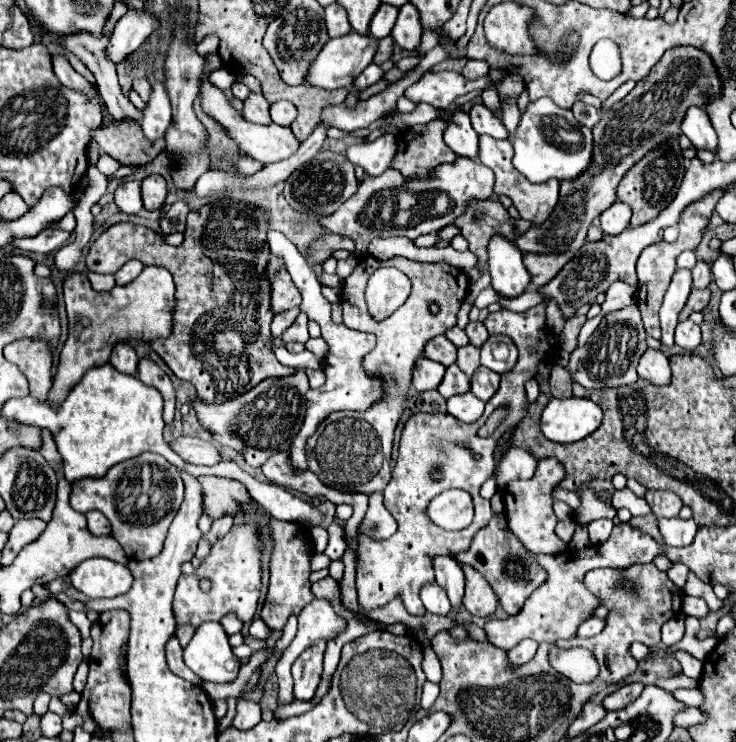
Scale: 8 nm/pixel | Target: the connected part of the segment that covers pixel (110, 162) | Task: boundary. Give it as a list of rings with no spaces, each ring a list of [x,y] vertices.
[[[102,154],[100,156],[100,160],[98,160],[98,170],[102,170],[106,176],[112,176],[118,168],[120,168],[120,164],[114,160],[114,158],[110,158],[110,156],[106,156],[106,154]]]

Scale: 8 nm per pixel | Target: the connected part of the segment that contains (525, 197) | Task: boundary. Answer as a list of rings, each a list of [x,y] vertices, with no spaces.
[[[480,136],[478,140],[478,160],[488,166],[496,180],[494,180],[494,196],[502,196],[506,194],[508,198],[512,198],[516,210],[520,212],[520,218],[524,220],[530,220],[532,224],[544,224],[546,218],[552,214],[556,202],[558,202],[558,188],[560,188],[560,182],[558,180],[548,180],[548,182],[542,182],[542,184],[532,184],[528,182],[512,164],[512,144],[510,140],[494,140],[490,136]]]

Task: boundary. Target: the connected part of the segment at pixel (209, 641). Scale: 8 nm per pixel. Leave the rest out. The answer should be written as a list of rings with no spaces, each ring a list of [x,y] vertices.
[[[202,622],[196,628],[196,634],[184,648],[184,662],[202,680],[210,682],[230,682],[240,668],[240,660],[234,656],[220,622]]]

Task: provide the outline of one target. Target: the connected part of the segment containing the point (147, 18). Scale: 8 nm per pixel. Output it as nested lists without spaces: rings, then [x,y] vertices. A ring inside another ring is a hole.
[[[130,8],[114,26],[114,32],[110,36],[106,54],[112,62],[120,62],[126,54],[140,48],[140,44],[158,30],[160,20],[146,10]]]

